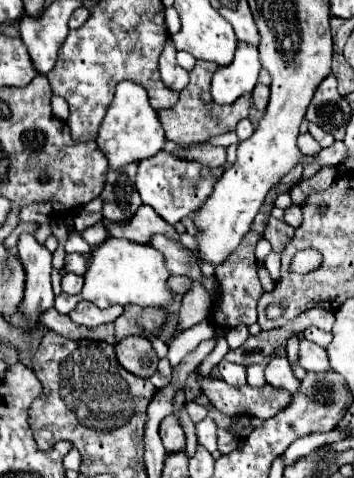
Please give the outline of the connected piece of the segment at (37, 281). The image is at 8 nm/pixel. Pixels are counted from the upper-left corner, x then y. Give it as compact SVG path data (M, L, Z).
M23 233L17 241L17 255L27 269L25 279L25 297L23 297L23 315L27 327L37 327L37 315L53 307L53 287L51 287L51 251L41 245L33 235Z

